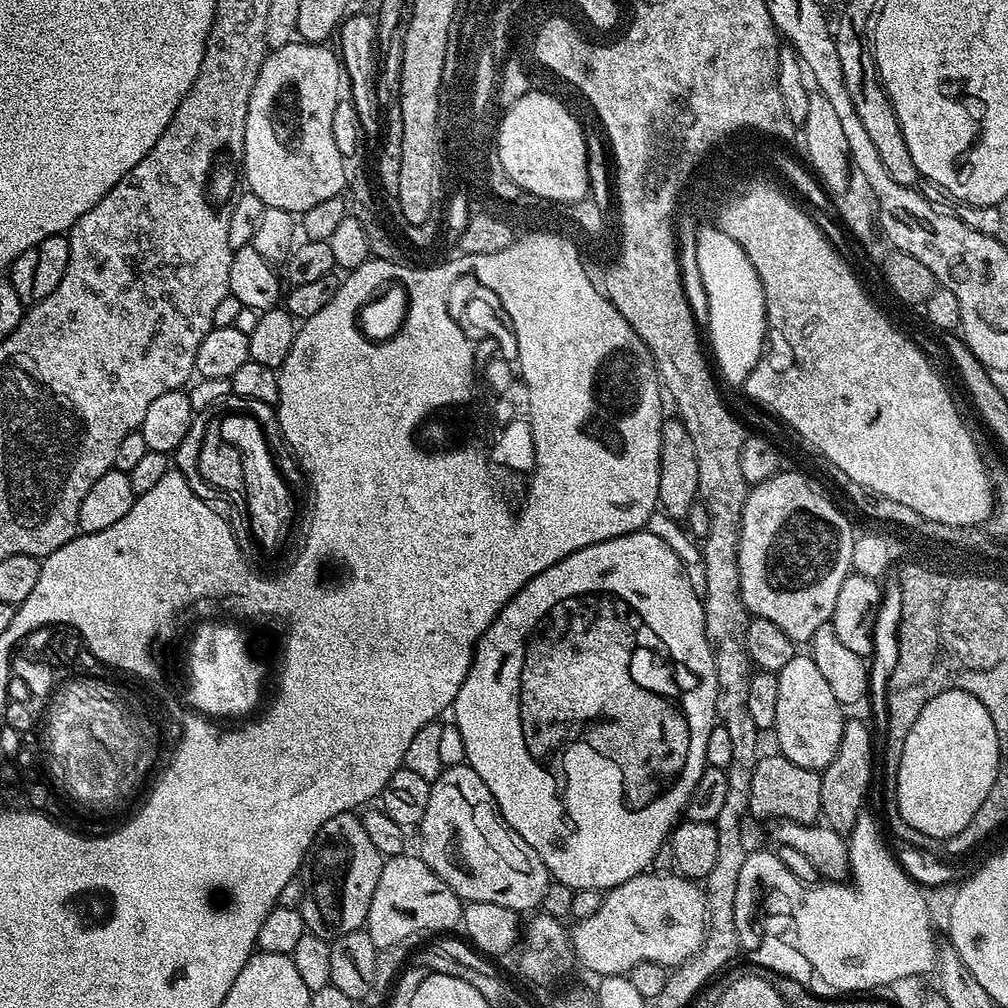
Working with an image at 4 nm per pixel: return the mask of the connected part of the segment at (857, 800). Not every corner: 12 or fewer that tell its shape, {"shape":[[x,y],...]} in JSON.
{"shape":[[845,719],[823,769],[826,824],[851,833],[872,780],[867,723]]}

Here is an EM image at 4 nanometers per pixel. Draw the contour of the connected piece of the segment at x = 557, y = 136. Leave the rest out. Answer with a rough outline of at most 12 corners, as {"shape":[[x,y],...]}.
{"shape":[[548,90],[502,112],[498,156],[521,193],[589,195],[575,116]]}

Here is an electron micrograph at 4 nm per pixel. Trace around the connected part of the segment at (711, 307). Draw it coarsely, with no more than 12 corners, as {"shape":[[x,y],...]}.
{"shape":[[713,223],[696,238],[715,367],[742,386],[766,346],[765,290]]}

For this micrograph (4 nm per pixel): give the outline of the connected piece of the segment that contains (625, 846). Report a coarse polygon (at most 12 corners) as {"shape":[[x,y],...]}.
{"shape":[[646,530],[496,615],[465,761],[572,889],[652,868],[718,674]]}

